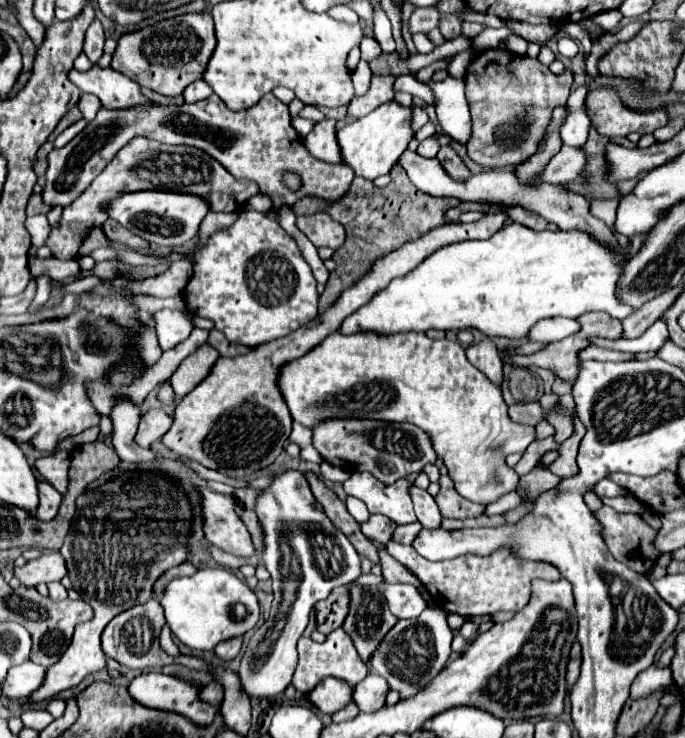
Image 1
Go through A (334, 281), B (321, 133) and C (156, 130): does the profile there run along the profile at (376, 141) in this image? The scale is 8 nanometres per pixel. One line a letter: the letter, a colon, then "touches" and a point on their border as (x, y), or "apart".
A: touches (364, 178)
B: touches (339, 144)
C: touches (350, 167)

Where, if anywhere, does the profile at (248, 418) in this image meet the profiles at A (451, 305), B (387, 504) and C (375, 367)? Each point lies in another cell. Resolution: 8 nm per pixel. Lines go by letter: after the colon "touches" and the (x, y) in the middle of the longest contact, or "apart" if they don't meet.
A: touches (415, 268)
B: apart
C: touches (287, 364)

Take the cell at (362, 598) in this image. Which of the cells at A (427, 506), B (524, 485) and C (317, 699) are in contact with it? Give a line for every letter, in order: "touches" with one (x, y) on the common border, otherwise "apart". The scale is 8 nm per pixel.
A: apart
B: apart
C: apart

